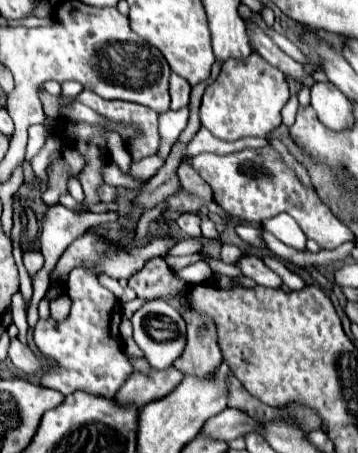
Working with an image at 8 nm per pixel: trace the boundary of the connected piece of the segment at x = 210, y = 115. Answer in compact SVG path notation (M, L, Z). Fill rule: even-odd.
M252 53L242 61L226 61L218 79L206 87L200 105L200 121L202 125L220 139L240 139L246 135L266 137L272 129L282 123L280 111L288 103L290 91L286 77L282 71L272 67L268 61L260 59L260 55Z

